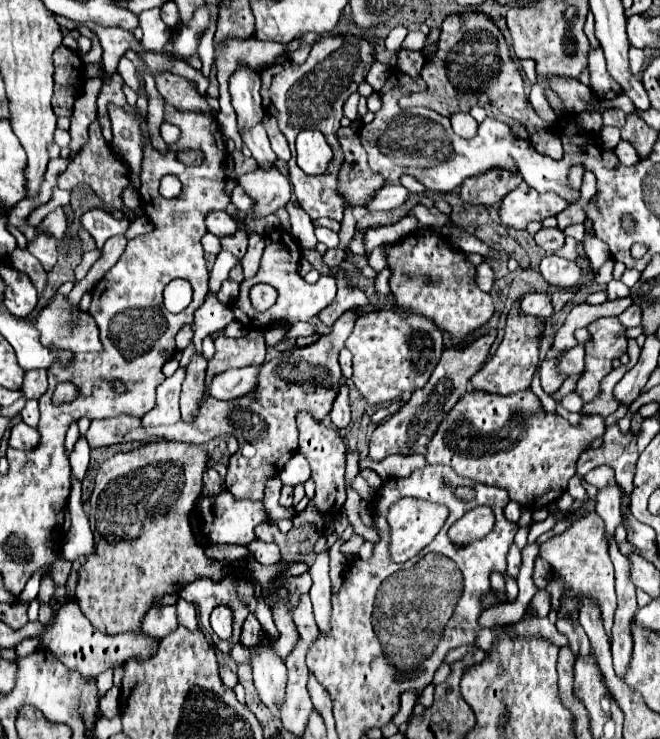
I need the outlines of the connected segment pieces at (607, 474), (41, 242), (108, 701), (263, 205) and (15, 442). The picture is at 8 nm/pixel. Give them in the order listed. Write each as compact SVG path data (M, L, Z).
M601 465L597 466L597 468L593 468L593 470L583 476L583 480L596 486L598 489L617 485L615 472L607 465Z
M41 230L39 236L33 242L29 242L27 250L43 264L45 270L51 270L57 262L57 240L45 236Z
M111 688L103 698L101 698L101 714L105 718L113 718L115 714L119 714L121 706L119 706L121 698L119 698L119 688Z
M275 164L239 176L239 186L243 186L247 194L255 198L257 218L273 214L277 208L283 208L291 200L291 182L279 172Z
M19 422L17 426L13 426L11 430L11 438L9 438L9 446L17 448L17 450L31 450L39 444L39 430L27 426L25 422Z

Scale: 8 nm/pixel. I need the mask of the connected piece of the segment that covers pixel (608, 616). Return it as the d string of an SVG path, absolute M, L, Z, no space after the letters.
M589 512L585 518L573 522L565 532L543 542L539 556L545 558L551 564L553 572L569 586L569 594L573 594L573 596L587 594L587 596L599 600L599 606L603 608L603 626L609 634L611 622L614 622L617 600L615 600L614 567L611 566L611 560L607 554L603 520L595 512Z

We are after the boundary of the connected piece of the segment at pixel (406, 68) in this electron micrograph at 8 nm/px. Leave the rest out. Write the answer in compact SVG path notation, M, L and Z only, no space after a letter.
M401 48L397 52L397 70L403 70L403 72L411 74L413 78L417 78L421 74L423 64L425 64L425 60L423 60L421 52L411 52L405 48Z

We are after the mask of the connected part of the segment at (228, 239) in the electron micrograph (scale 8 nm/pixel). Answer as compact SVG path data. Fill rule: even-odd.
M237 230L233 236L225 236L221 238L221 244L225 250L233 252L237 258L241 258L247 250L247 234L243 230Z

